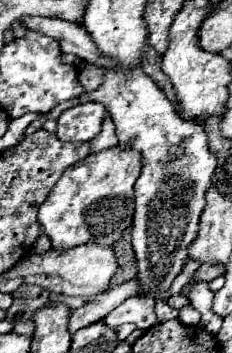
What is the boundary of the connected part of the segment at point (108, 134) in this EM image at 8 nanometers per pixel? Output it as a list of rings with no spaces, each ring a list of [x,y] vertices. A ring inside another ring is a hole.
[[[106,116],[104,124],[102,124],[102,132],[90,140],[90,152],[102,152],[106,148],[114,148],[118,144],[118,138],[114,134],[114,124],[112,118]]]

